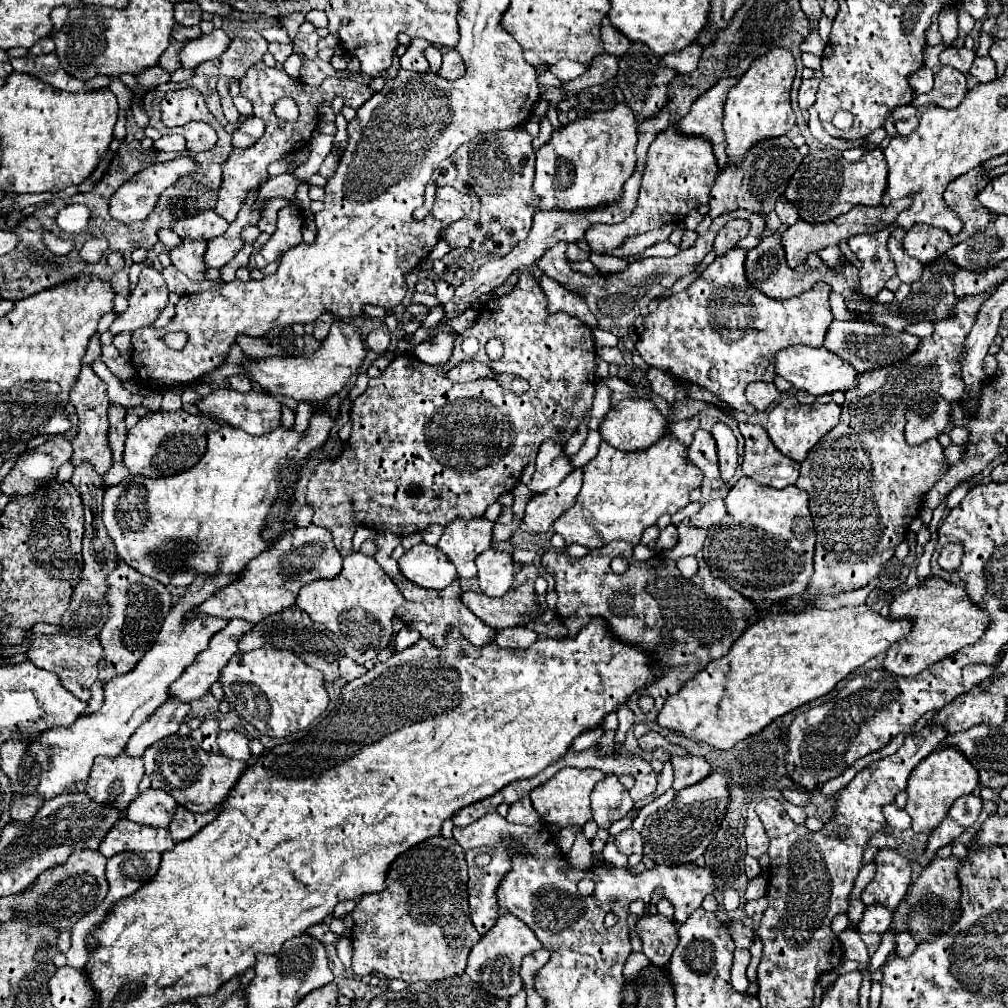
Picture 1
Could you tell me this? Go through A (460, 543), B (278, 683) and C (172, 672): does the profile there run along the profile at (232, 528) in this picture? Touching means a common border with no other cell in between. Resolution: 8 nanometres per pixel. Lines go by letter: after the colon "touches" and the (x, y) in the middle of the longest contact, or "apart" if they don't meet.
A: apart
B: apart
C: touches (212, 574)

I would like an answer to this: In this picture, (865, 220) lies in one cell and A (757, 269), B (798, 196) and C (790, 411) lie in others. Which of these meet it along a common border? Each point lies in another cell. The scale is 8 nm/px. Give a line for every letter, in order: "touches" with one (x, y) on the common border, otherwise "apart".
A: touches (784, 254)
B: touches (840, 215)
C: apart

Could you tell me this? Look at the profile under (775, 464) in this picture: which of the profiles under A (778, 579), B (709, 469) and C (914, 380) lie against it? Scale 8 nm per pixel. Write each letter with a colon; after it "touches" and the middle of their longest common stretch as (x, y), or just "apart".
A: touches (766, 484)
B: apart
C: touches (799, 473)

